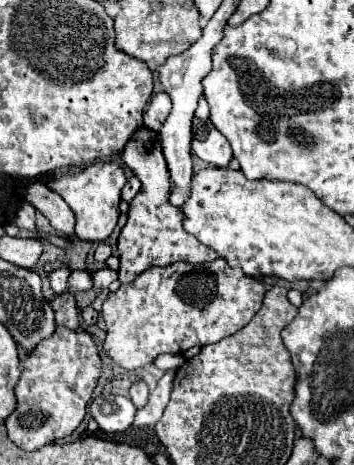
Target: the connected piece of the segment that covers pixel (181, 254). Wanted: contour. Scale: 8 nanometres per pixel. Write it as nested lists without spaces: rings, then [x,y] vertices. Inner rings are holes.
[[[140,128],[126,148],[122,150],[122,158],[126,166],[138,176],[142,182],[140,192],[130,202],[128,210],[128,222],[122,228],[118,236],[118,254],[120,254],[120,270],[118,278],[122,284],[132,282],[140,272],[144,272],[150,266],[170,266],[178,260],[202,264],[212,262],[218,258],[218,254],[212,248],[206,248],[196,236],[190,236],[182,226],[182,210],[178,206],[172,206],[170,196],[170,172],[166,166],[166,160],[162,156],[162,148],[158,144],[158,134]]]

